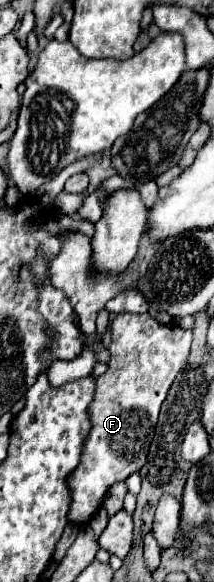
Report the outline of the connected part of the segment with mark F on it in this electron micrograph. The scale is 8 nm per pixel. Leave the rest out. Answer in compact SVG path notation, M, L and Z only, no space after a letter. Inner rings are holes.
M120 313L112 321L112 359L108 371L96 379L94 401L90 403L92 429L80 465L70 475L70 521L76 525L90 523L112 483L124 481L130 473L140 471L146 463L160 405L176 375L186 367L192 331L160 325L156 319L134 313Z

